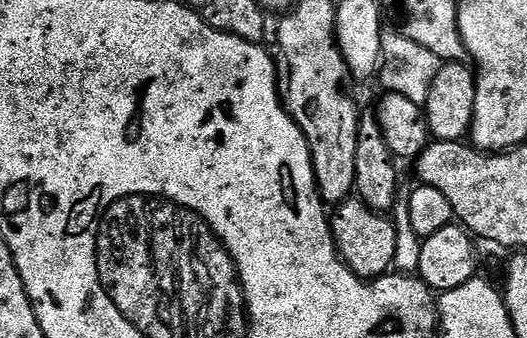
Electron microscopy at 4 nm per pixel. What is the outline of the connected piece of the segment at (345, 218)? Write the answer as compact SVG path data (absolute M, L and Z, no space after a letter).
M349 199L335 206L330 220L336 251L356 277L374 281L393 268L398 235L391 216L375 213L364 201Z

